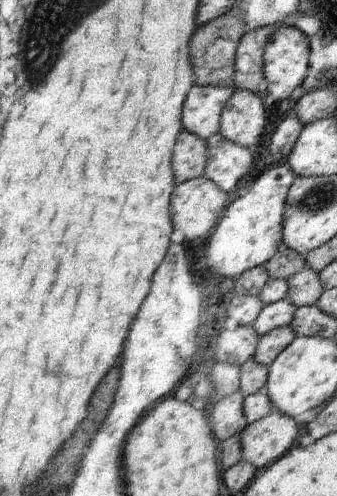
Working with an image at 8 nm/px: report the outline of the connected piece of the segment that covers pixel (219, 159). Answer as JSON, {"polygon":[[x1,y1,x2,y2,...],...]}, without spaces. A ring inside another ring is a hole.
{"polygon":[[219,133,206,139,206,145,208,155,203,177,223,192,235,190,239,180,247,177,253,166,252,150,223,138]]}

